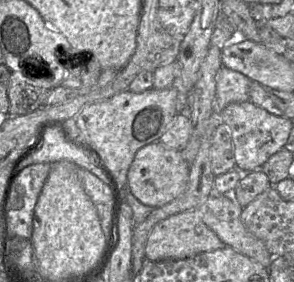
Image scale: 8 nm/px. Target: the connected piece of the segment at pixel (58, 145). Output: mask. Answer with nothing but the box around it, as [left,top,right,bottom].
[18,127,105,182]

